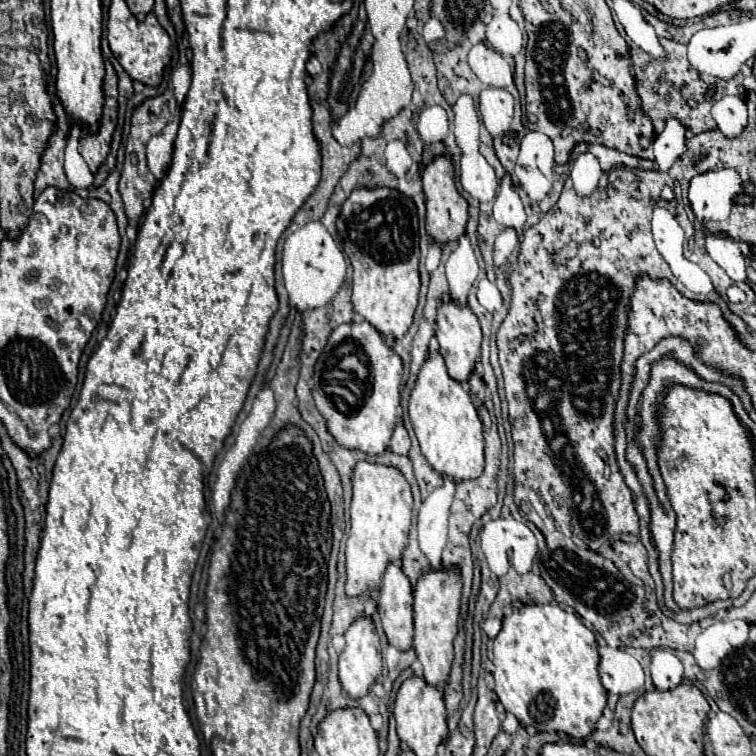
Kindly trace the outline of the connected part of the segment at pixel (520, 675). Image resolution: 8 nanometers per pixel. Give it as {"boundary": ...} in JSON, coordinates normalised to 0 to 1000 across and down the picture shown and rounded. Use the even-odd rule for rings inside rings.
{"boundary":[[[693,800],[688,806],[680,806],[675,808],[667,819],[664,819],[664,832],[661,837],[656,840],[653,845],[653,866],[651,866],[651,877],[653,877],[653,898],[656,898],[656,919],[661,925],[661,930],[667,933],[667,938],[672,943],[677,943],[688,956],[693,956],[696,964],[706,964],[706,967],[746,967],[749,972],[754,975],[762,975],[762,978],[772,978],[778,975],[778,970],[783,970],[788,964],[788,954],[794,951],[799,935],[802,935],[802,911],[796,909],[794,903],[794,893],[791,893],[791,874],[794,874],[794,866],[791,866],[791,853],[788,853],[788,843],[786,837],[770,824],[770,819],[759,811],[759,808],[746,808],[741,806],[738,800]]]}

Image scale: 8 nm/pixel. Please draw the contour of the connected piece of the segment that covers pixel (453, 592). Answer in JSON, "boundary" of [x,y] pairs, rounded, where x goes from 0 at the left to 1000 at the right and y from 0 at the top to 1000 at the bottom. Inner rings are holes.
{"boundary":[[[582,753],[582,758],[561,758],[548,776],[548,861],[561,882],[561,901],[571,909],[587,909],[595,896],[601,872],[598,848],[606,829],[608,806],[608,766],[603,755]]]}

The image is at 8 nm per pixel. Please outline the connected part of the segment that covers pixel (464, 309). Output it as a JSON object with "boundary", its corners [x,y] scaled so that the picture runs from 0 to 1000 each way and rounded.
{"boundary":[[[593,398],[593,401],[582,403],[577,430],[579,430],[577,448],[582,454],[582,470],[590,478],[593,496],[606,507],[619,504],[624,491],[627,491],[627,483],[630,483],[632,472],[635,472],[635,451],[638,451],[638,438],[635,438],[635,427],[632,427],[630,417],[622,411],[619,403]]]}

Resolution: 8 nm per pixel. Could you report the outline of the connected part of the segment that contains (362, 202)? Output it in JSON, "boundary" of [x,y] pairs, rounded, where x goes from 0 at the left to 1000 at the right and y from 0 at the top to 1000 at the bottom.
{"boundary":[[[511,247],[471,250],[452,271],[452,279],[447,287],[447,313],[468,356],[468,374],[466,374],[468,414],[479,417],[505,446],[519,443],[521,448],[532,448],[545,430],[548,409],[553,401],[553,385],[556,385],[553,287],[550,287],[548,269],[532,255]]]}

